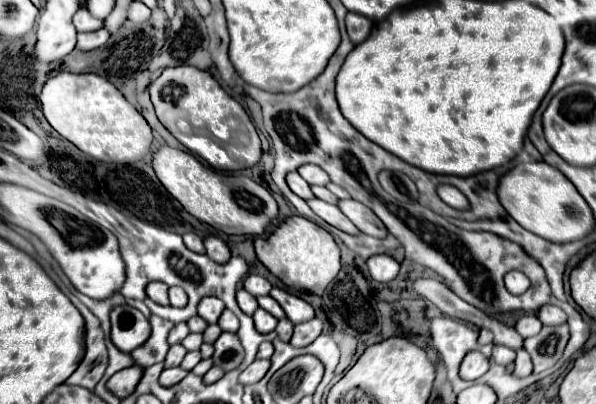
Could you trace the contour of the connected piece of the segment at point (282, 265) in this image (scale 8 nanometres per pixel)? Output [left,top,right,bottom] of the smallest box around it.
[255,216,341,294]

